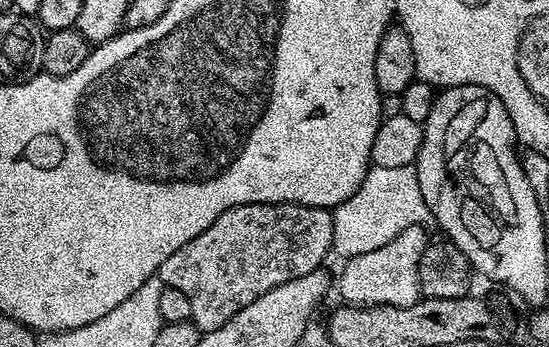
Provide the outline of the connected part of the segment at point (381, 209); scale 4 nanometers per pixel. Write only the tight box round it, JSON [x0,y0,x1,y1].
[332,166,431,259]

